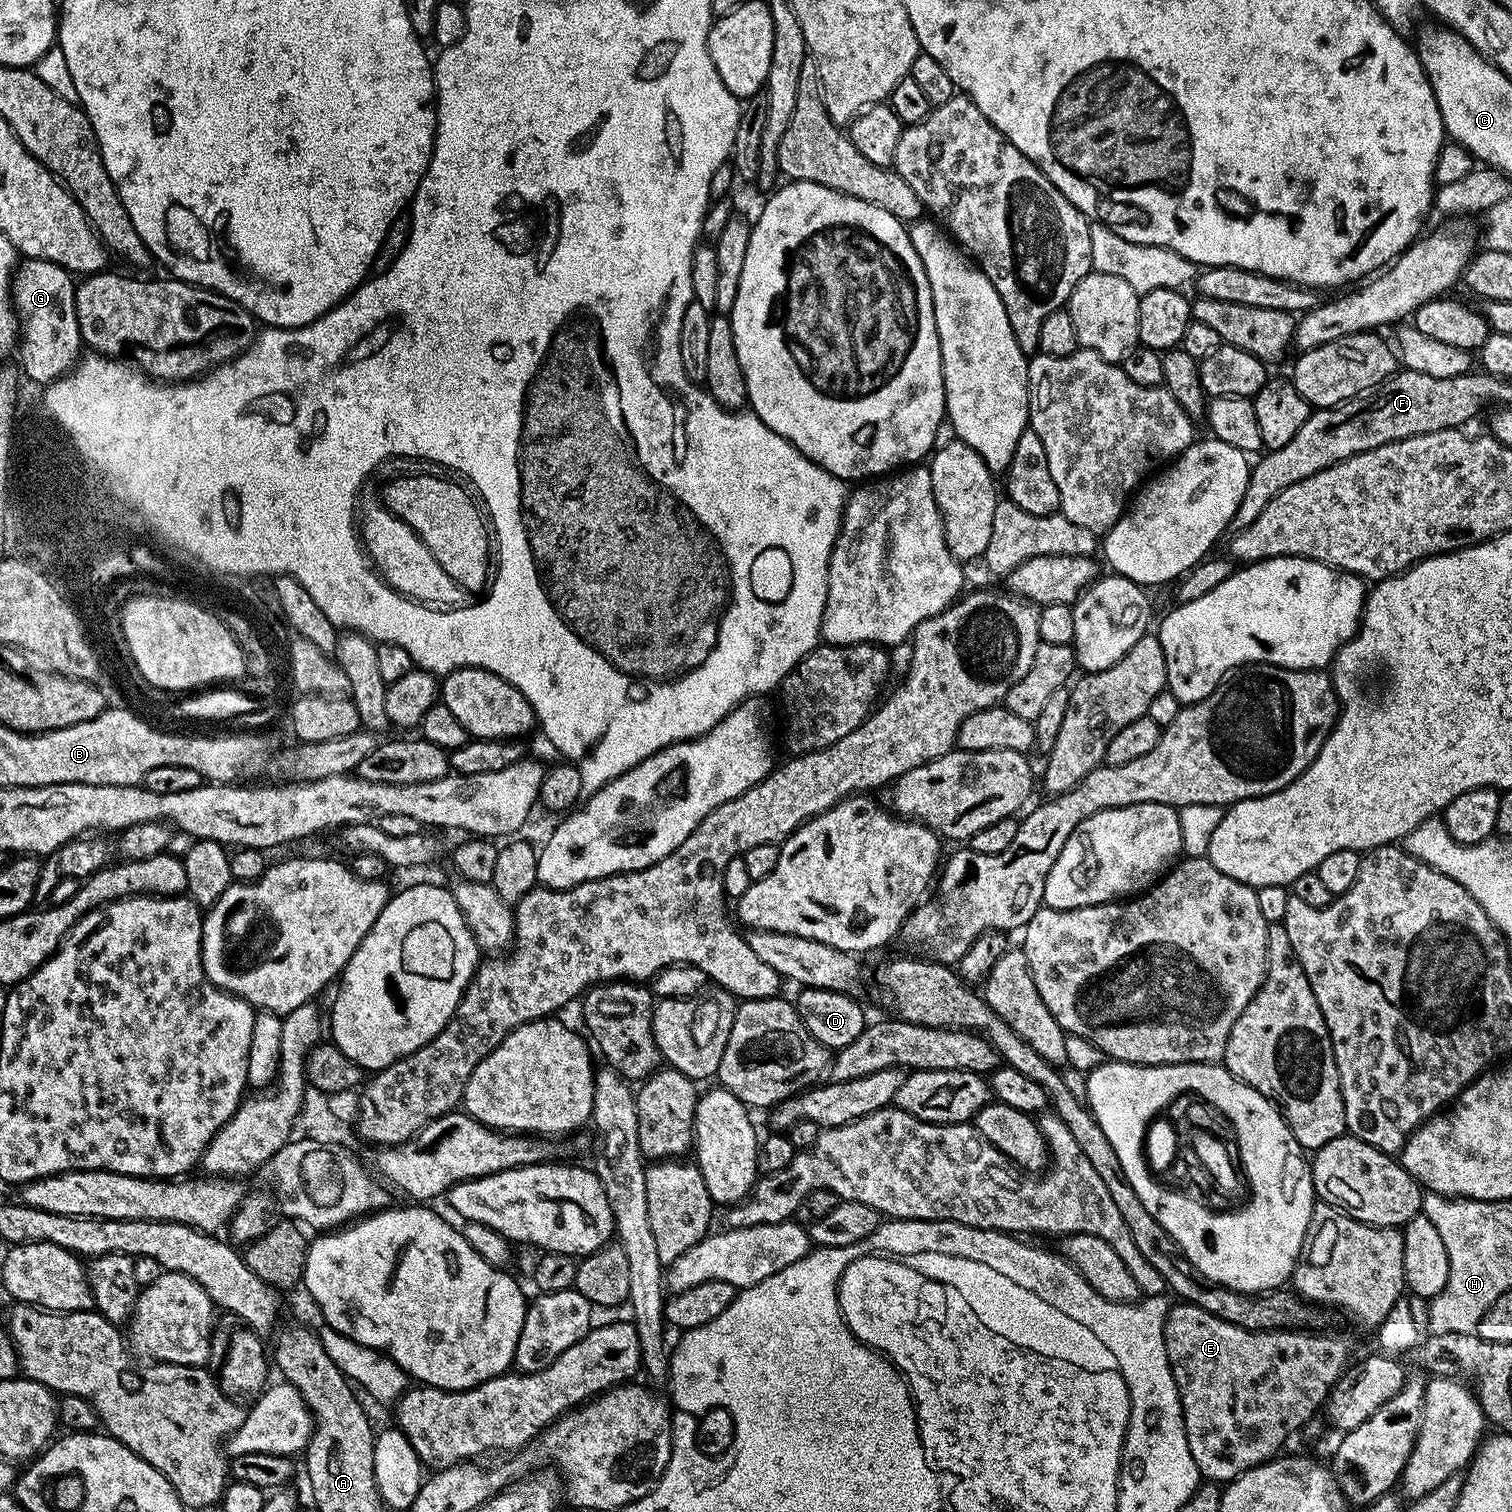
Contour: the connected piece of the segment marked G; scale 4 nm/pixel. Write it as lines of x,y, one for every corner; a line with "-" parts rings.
25,259
12,277
12,307
22,344
24,340
18,361
23,375
39,386
47,386
61,376
67,376
82,356
73,273
54,262

